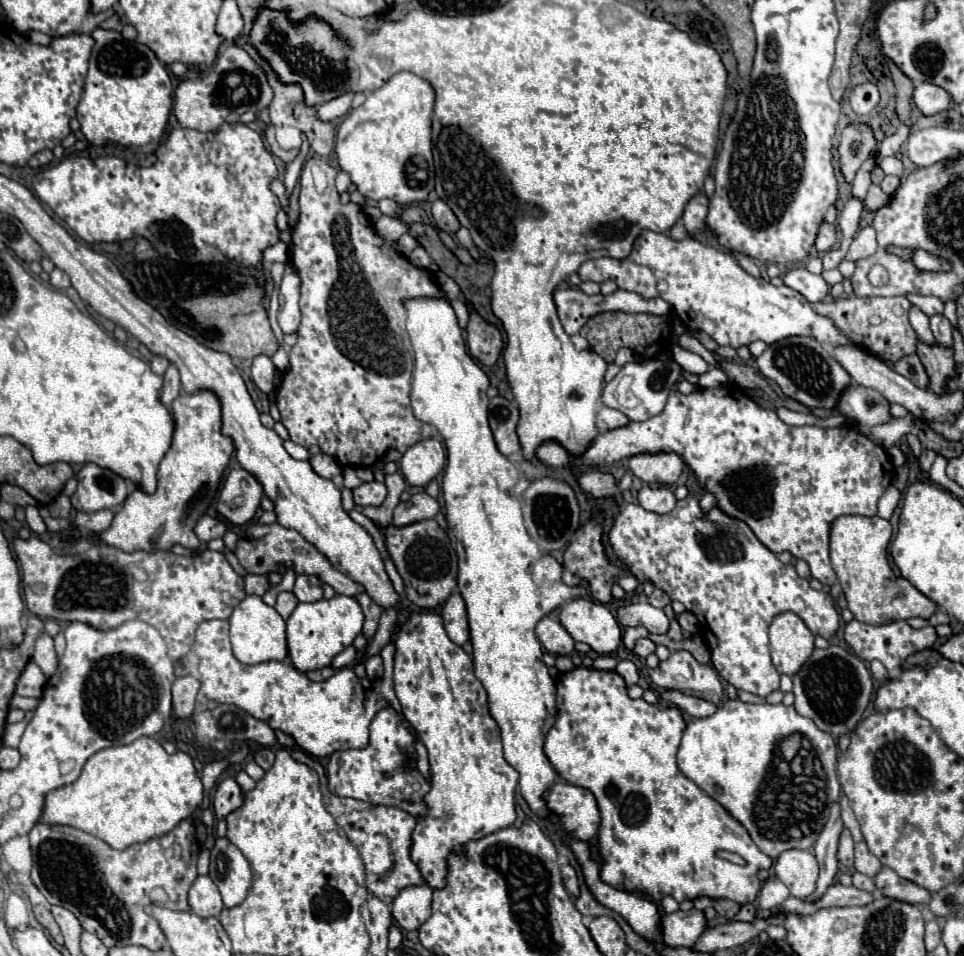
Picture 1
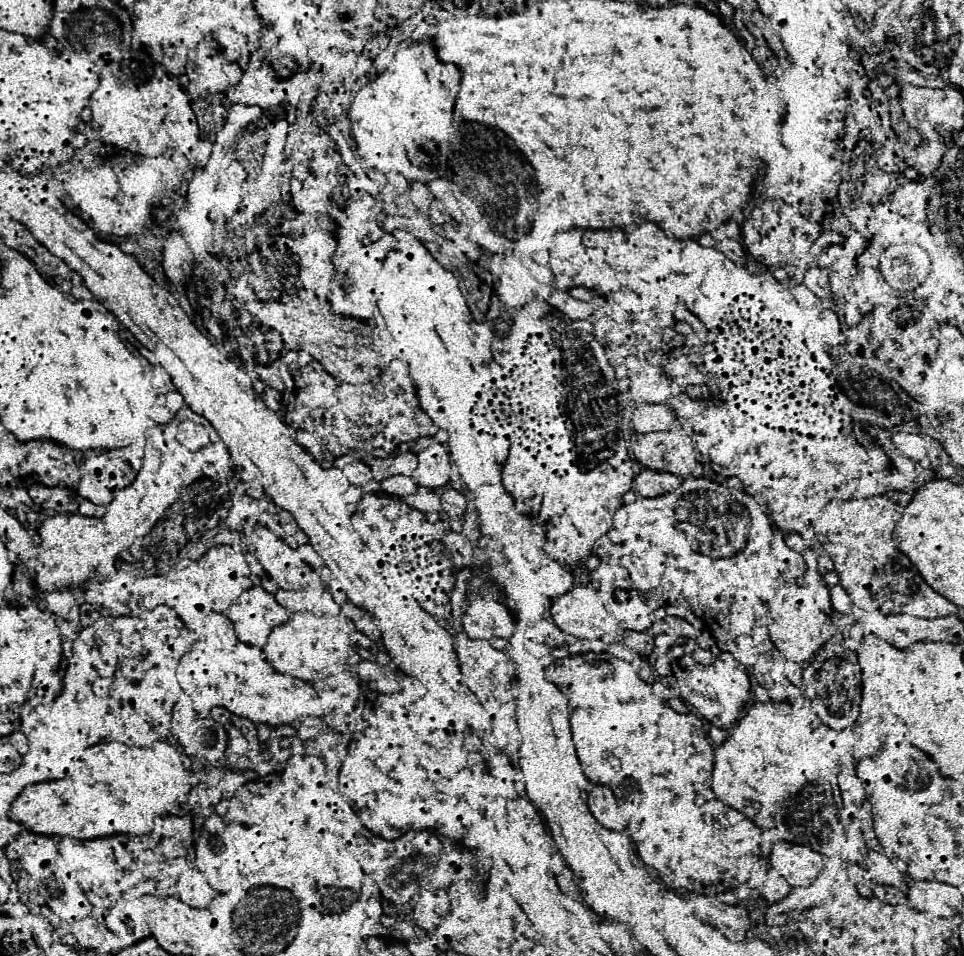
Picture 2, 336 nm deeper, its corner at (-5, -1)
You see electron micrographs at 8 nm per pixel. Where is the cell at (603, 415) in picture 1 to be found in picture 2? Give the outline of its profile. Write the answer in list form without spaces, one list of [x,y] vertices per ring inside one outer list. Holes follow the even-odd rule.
[[[645,403],[633,413],[633,427],[639,433],[657,433],[667,431],[675,425],[675,415],[665,405],[653,405]]]

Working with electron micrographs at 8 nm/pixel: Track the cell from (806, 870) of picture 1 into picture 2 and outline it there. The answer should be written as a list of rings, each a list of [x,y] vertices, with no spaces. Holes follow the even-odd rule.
[[[775,843],[769,857],[771,869],[781,875],[791,887],[809,885],[823,869],[823,857],[803,845]]]

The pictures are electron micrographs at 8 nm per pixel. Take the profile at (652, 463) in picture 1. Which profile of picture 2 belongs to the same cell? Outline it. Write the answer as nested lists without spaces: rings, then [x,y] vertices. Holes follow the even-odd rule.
[[[679,425],[669,431],[641,435],[633,445],[635,459],[647,469],[687,477],[693,465],[693,441]]]

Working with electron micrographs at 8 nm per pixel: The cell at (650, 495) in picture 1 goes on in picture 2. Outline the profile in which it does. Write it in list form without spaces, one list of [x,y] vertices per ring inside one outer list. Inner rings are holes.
[[[643,469],[635,477],[635,491],[639,497],[655,497],[661,493],[669,493],[677,489],[681,479],[677,475],[665,473],[665,471],[653,471],[653,469]]]

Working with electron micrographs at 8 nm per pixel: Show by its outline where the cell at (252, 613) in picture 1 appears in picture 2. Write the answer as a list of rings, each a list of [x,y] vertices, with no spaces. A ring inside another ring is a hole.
[[[253,587],[253,589],[249,589],[249,591],[243,591],[243,593],[239,595],[239,599],[231,603],[227,617],[233,621],[235,631],[237,631],[237,637],[239,637],[243,643],[263,645],[263,643],[267,641],[269,633],[271,633],[275,627],[287,623],[289,613],[275,601],[275,597],[273,597],[271,593],[267,593],[263,587]]]

